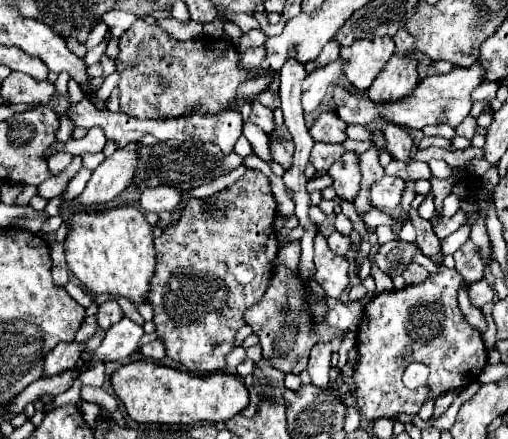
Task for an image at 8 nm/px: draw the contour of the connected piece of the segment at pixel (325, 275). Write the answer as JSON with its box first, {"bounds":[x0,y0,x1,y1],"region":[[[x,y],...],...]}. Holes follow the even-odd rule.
{"bounds":[315,234,349,298],"region":[[[317,234],[315,238],[315,266],[317,266],[317,282],[325,286],[327,296],[339,298],[341,292],[349,288],[347,258],[333,254],[327,246],[327,240],[321,234]],[[345,278],[347,278],[347,286],[345,286]]]}

